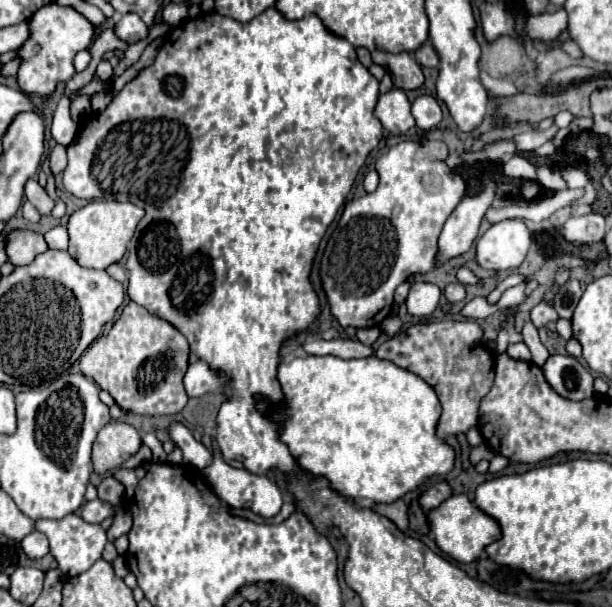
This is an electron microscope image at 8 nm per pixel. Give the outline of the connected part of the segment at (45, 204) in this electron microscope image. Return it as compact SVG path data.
M30 178L30 180L26 182L26 186L24 186L24 194L26 194L26 198L30 200L30 204L36 206L42 214L50 214L50 212L52 212L52 208L54 208L54 200L46 194L46 190L44 190L34 178Z

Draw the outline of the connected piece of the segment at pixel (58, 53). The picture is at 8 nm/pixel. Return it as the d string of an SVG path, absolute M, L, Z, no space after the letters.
M56 2L42 6L32 16L32 20L28 20L28 26L30 26L28 42L24 42L16 54L16 58L20 60L18 86L28 96L50 98L60 82L66 82L76 74L74 56L80 50L92 46L96 38L96 26L88 22L82 12L74 10L72 6L58 6Z

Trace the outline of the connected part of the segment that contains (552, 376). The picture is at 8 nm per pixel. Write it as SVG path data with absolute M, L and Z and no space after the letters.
M550 356L542 366L548 384L568 400L594 396L592 374L572 356Z

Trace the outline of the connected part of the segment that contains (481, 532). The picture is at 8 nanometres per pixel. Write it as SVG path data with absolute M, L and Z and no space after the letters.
M452 494L440 510L428 512L428 526L434 534L434 540L438 548L446 554L450 554L456 562L472 562L480 556L480 552L494 540L500 538L500 528L494 518L486 516L482 510L478 510L466 494Z

